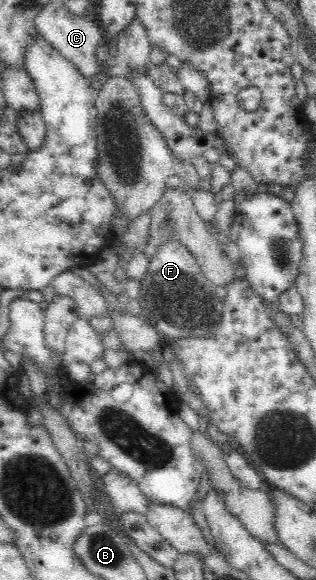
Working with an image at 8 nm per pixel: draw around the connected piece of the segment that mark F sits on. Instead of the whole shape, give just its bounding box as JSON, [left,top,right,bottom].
[137,241,223,340]

